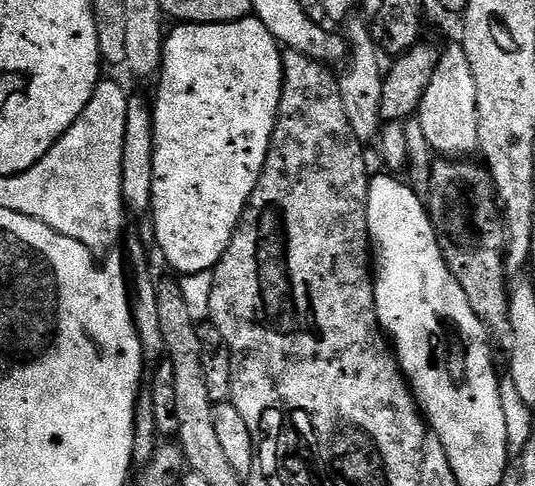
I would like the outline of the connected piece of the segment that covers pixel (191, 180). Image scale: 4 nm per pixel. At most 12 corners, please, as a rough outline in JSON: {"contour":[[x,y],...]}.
{"contour":[[252,16],[179,24],[153,98],[155,242],[229,248],[283,55]]}

